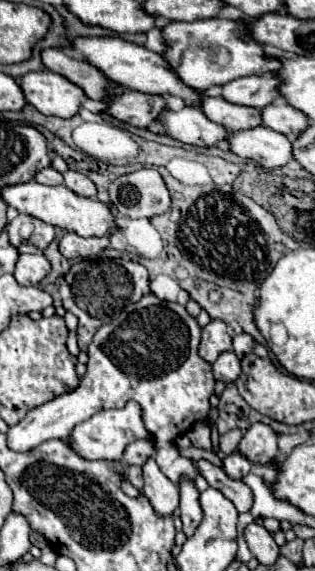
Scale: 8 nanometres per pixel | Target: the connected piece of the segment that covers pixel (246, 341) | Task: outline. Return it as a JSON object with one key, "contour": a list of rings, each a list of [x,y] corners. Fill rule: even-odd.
{"contour":[[[241,332],[241,334],[237,334],[235,338],[233,338],[233,350],[235,350],[235,354],[239,356],[239,358],[243,358],[243,356],[247,356],[251,350],[253,350],[253,338],[249,336],[249,334],[245,334],[245,332]]]}

